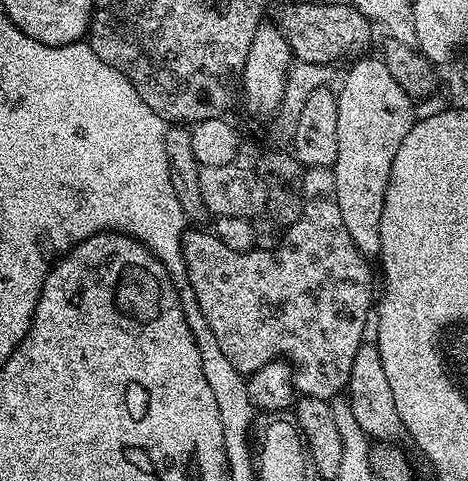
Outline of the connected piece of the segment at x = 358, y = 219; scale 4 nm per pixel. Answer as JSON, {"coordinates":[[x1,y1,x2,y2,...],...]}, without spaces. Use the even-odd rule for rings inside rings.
{"coordinates":[[359,58,349,64,350,72,342,83,342,88,337,88,338,120,336,124,336,161,332,168,336,177,336,201,340,205,340,213,344,217,344,226,348,228,348,237,362,250,367,257,377,256,381,252,380,245,380,217,384,213,384,197,388,189,388,181,392,173,392,161,396,161,396,153,400,149,404,137,408,137,414,128,416,114,415,104,396,85,392,73,382,63,381,58]]}

